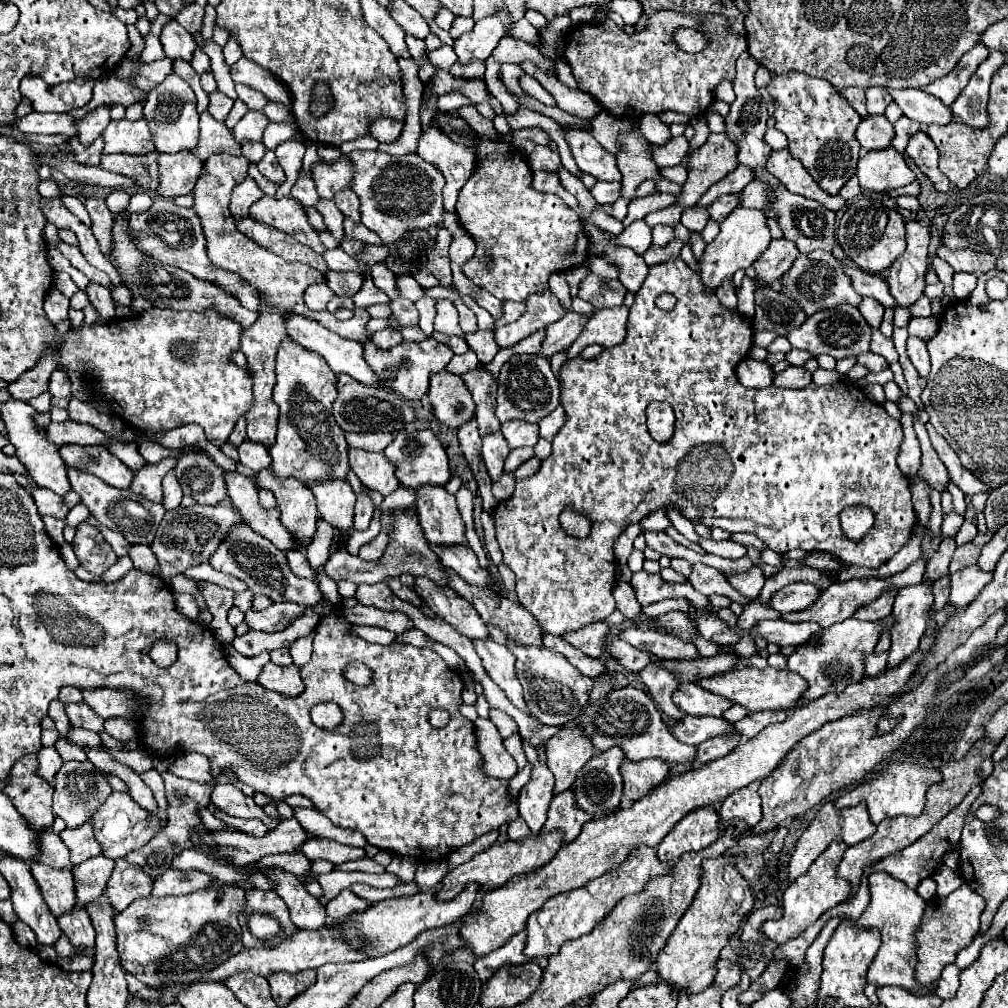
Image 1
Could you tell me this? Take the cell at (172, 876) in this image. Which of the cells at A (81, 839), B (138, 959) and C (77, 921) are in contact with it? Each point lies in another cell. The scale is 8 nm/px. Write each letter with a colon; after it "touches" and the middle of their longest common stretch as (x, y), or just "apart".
A: apart
B: touches (179, 895)
C: apart

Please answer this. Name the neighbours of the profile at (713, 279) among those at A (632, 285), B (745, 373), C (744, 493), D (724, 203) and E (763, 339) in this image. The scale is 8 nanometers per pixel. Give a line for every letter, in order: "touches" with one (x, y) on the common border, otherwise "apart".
A: apart
B: apart
C: touches (704, 282)
D: touches (729, 214)
E: apart

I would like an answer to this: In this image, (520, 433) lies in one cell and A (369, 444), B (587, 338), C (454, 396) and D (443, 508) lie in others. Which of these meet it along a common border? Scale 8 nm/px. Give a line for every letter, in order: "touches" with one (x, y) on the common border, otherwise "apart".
A: apart
B: apart
C: apart
D: apart

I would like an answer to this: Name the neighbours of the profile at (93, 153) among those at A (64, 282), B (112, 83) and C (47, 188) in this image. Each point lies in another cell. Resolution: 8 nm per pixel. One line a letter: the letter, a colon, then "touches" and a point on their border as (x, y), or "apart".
A: apart
B: apart
C: apart

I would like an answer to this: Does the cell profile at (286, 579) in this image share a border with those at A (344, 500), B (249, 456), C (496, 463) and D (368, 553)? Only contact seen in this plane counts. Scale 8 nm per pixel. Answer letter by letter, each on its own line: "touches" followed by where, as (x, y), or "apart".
A: apart
B: apart
C: apart
D: apart

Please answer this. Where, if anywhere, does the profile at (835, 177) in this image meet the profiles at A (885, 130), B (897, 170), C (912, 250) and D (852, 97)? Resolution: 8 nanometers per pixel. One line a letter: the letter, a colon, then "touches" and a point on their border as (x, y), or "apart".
A: touches (855, 136)
B: touches (856, 163)
C: apart
D: touches (850, 105)

